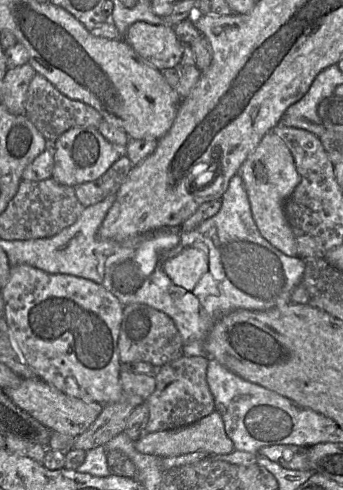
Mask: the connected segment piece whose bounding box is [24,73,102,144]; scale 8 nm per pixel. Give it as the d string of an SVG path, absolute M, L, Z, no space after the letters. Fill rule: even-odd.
M41 74L32 78L26 95L24 115L34 124L49 144L53 144L61 134L73 127L96 127L102 121L101 114L92 106L72 100L62 94Z

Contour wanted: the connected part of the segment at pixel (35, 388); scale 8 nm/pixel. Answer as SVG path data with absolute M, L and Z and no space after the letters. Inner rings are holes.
M37 377L24 378L17 387L3 389L3 391L17 407L51 431L73 437L85 432L98 418L104 406L97 402L84 402L70 397Z

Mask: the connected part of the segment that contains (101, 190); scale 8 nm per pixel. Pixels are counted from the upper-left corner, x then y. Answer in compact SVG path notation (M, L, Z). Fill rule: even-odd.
M127 155L120 156L98 179L73 187L77 199L83 207L88 207L116 194L133 166Z

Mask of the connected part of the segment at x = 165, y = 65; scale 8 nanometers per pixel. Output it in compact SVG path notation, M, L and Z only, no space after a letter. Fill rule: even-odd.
M143 21L135 22L121 38L159 71L179 66L184 44L173 27L165 23L152 25Z

